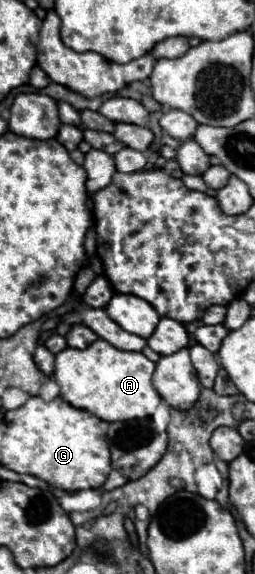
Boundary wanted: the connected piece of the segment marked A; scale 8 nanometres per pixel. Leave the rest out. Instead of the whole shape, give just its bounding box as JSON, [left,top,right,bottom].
[54,339,160,421]

